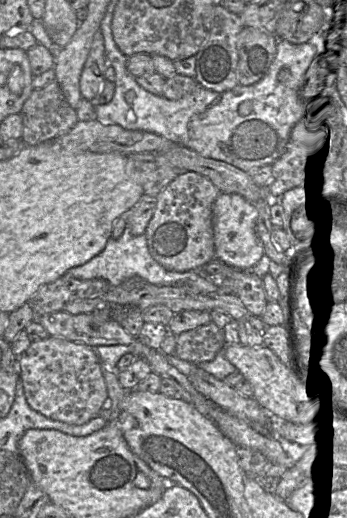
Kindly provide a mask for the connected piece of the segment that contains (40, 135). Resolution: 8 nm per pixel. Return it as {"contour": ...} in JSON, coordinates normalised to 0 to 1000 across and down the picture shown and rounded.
{"contour":[[[156,154],[118,172],[95,172],[58,214],[66,280],[95,282],[190,259],[228,232],[219,212],[193,197],[170,162]]]}

